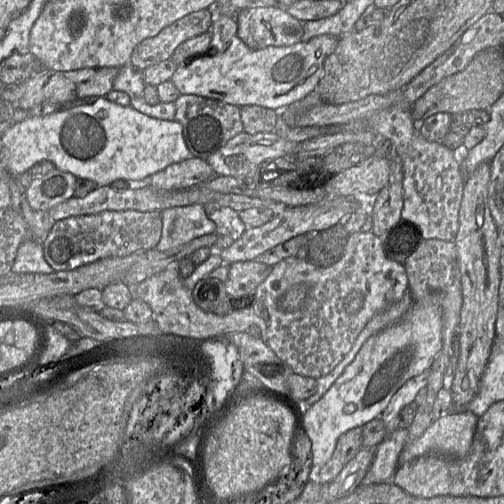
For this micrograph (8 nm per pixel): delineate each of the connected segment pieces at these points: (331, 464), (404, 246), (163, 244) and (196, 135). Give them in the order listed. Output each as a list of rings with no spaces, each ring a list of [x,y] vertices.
[[[356,427],[342,434],[336,443],[335,450],[329,461],[319,472],[319,483],[327,484],[332,481],[343,467],[362,448],[362,427]]]
[[[400,219],[380,239],[386,256],[395,262],[404,264],[424,238],[416,224]]]
[[[201,203],[167,208],[161,215],[162,234],[155,247],[159,251],[177,248],[216,230],[215,222],[207,216]]]
[[[181,94],[174,104],[175,120],[182,125],[185,143],[194,157],[206,160],[231,138],[244,131],[240,107],[236,105],[192,94]]]

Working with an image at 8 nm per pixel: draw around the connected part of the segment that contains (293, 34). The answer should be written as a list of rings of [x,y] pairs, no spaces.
[[[277,7],[247,8],[235,20],[238,37],[251,49],[290,46],[302,41],[303,21]]]

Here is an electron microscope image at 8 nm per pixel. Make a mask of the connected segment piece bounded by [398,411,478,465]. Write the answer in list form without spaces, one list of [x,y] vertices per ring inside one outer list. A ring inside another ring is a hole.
[[[469,411],[451,412],[433,421],[414,442],[407,443],[398,465],[426,454],[464,458],[471,450],[478,416]]]

